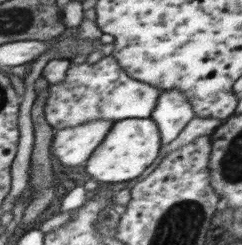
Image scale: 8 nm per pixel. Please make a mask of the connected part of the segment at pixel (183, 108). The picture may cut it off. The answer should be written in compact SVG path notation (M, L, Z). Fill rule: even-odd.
M167 89L162 90L150 118L158 124L161 144L167 147L180 138L180 132L195 116L192 103L182 91Z

